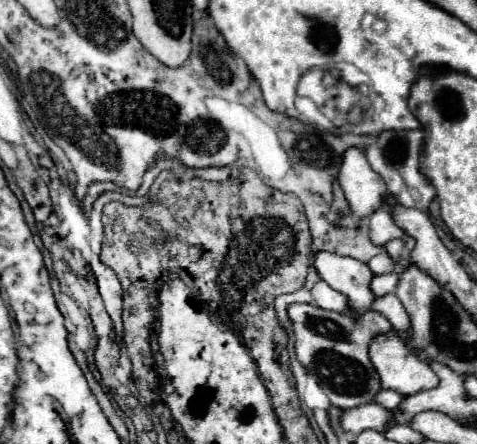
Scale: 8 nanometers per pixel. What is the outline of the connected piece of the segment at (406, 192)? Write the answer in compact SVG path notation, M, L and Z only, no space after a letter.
M406 129L406 131L382 131L372 145L366 147L366 159L372 169L382 175L388 183L388 193L396 199L396 203L404 207L414 207L420 211L428 211L428 205L436 197L436 189L430 181L420 173L420 149L422 149L422 129Z

